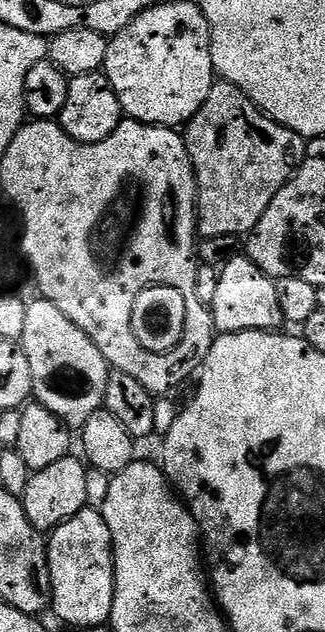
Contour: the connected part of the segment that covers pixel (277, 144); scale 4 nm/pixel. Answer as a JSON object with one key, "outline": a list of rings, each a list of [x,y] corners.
{"outline":[[[219,80],[209,90],[209,98],[205,98],[201,110],[197,110],[195,117],[185,125],[185,139],[199,187],[197,232],[202,238],[243,238],[250,234],[257,222],[261,222],[261,214],[269,210],[269,202],[273,202],[281,186],[290,182],[295,169],[303,163],[308,146],[304,137],[269,118],[245,93],[227,80]]]}

